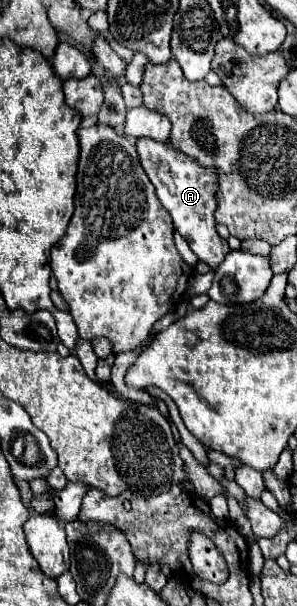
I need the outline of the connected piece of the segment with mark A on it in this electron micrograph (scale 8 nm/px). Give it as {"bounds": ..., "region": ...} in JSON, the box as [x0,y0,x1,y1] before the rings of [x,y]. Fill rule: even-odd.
{"bounds":[137,137,229,269],"region":[[[149,137],[137,139],[137,153],[141,167],[145,169],[147,177],[155,185],[157,197],[163,203],[163,207],[173,217],[177,233],[183,235],[183,239],[189,243],[191,251],[199,257],[199,261],[211,265],[213,269],[225,259],[229,253],[229,245],[225,239],[219,237],[215,229],[215,209],[217,209],[217,169],[197,165],[191,157],[185,157],[185,153],[177,153],[173,145],[149,141]]]}

